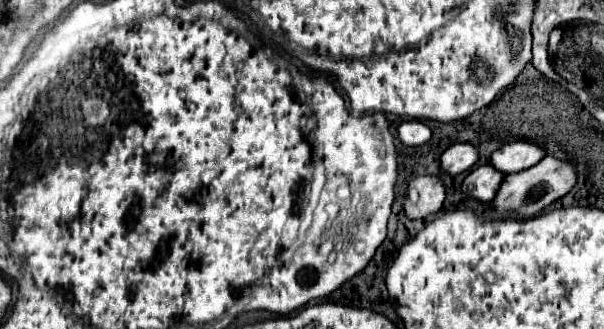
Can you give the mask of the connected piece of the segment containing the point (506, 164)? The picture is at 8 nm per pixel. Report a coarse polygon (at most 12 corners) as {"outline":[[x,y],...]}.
{"outline":[[515,141],[491,155],[491,165],[509,175],[533,167],[543,147]]}

